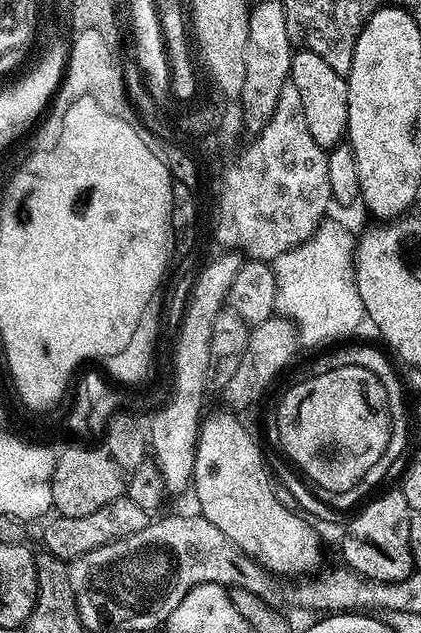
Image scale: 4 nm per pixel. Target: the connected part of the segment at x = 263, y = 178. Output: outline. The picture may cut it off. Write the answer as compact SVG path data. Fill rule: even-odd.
M289 80L282 86L276 105L276 112L264 127L265 133L261 133L261 142L250 149L249 153L245 153L245 158L238 160L231 168L229 178L226 178L225 189L220 194L217 225L218 235L221 235L222 242L227 244L230 252L239 250L247 259L267 264L310 238L326 216L326 209L332 206L327 151L316 144L316 140L312 140L308 133L304 108L300 104L300 92Z

